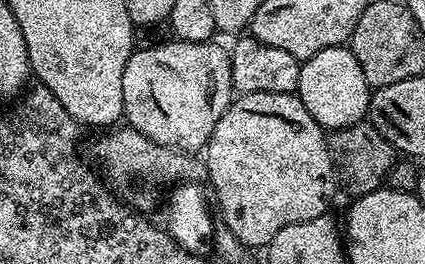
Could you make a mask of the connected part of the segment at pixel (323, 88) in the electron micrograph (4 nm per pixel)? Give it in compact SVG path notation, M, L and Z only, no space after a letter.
M348 45L322 49L322 53L314 53L314 57L303 60L295 94L300 96L302 105L306 105L310 117L328 133L361 122L367 116L368 102L372 100L362 65L358 65L358 57L354 57Z

